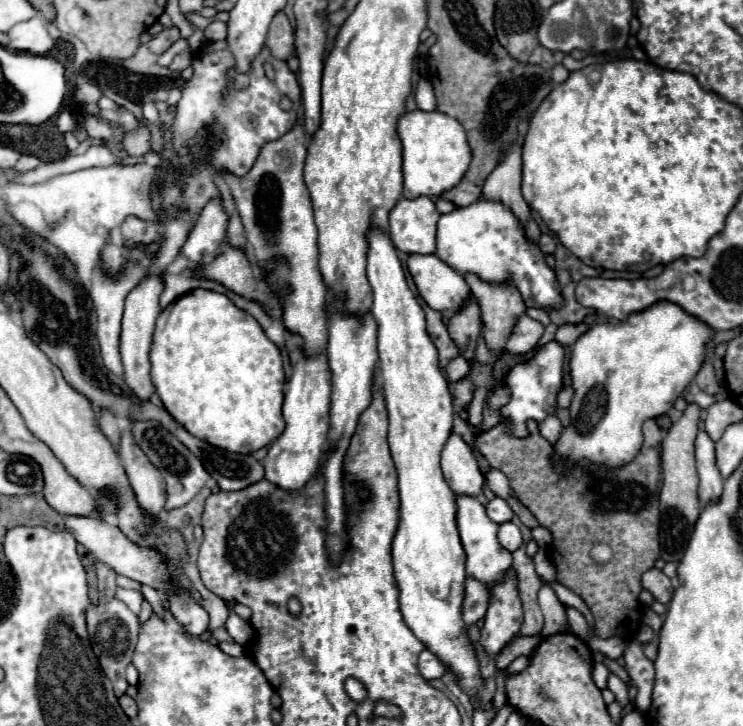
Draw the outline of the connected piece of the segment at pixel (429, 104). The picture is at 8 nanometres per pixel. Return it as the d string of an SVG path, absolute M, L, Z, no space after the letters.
M420 79L418 85L416 85L416 103L422 111L434 111L436 109L436 97L434 97L434 91L432 91L432 85L426 81L426 79Z

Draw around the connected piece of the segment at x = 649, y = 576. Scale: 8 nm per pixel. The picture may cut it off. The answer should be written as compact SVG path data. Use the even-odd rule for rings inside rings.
M656 567L648 569L644 575L642 575L642 585L644 589L648 589L656 601L668 605L670 599L672 599L672 593L674 593L674 587L670 583L670 579Z

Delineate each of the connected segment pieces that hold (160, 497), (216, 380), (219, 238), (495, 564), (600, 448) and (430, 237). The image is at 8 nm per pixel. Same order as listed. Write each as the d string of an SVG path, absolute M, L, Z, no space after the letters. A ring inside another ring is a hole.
M130 427L122 433L118 455L140 509L158 521L166 503L166 483L160 471L148 463L148 457L140 451L140 447L132 443Z
M196 289L170 303L156 321L150 349L152 383L166 411L194 437L232 453L254 453L270 445L282 431L284 403L284 369L280 349L264 335L262 327L240 311L226 295Z
M220 197L210 199L206 207L200 211L194 229L190 231L182 253L188 261L200 263L220 251L220 247L226 241L226 225L228 225L228 213L224 209L224 203Z
M458 497L456 503L458 503L458 515L456 515L458 531L466 551L466 573L470 577L476 577L490 589L494 583L500 583L500 579L504 579L504 571L512 567L512 555L504 551L504 547L498 543L496 539L498 525L492 523L492 519L488 519L484 507L476 501L476 497Z
M656 301L644 311L630 313L624 321L594 323L572 345L570 375L576 395L570 405L572 423L554 445L556 451L560 451L560 459L576 459L576 463L588 463L588 459L592 459L592 463L604 463L608 467L634 459L636 451L640 451L644 419L664 415L674 405L700 371L712 335L714 331L704 321L686 313L672 301Z
M430 197L400 199L390 211L390 239L404 253L430 255L436 251L436 223L440 213Z

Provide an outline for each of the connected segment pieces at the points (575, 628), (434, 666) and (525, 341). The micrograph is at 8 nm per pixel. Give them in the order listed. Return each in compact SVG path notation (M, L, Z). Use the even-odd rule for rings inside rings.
M566 607L566 615L568 615L568 623L570 623L570 631L578 637L582 637L584 641L588 641L588 623L586 619L574 609L574 607Z
M424 649L420 653L420 665L418 667L420 667L420 675L424 679L428 679L428 681L430 679L438 679L438 677L442 677L446 673L446 667L428 649Z
M524 313L518 317L516 325L512 327L506 349L516 355L528 353L530 349L534 349L538 345L538 339L542 337L542 333L544 333L544 325Z

